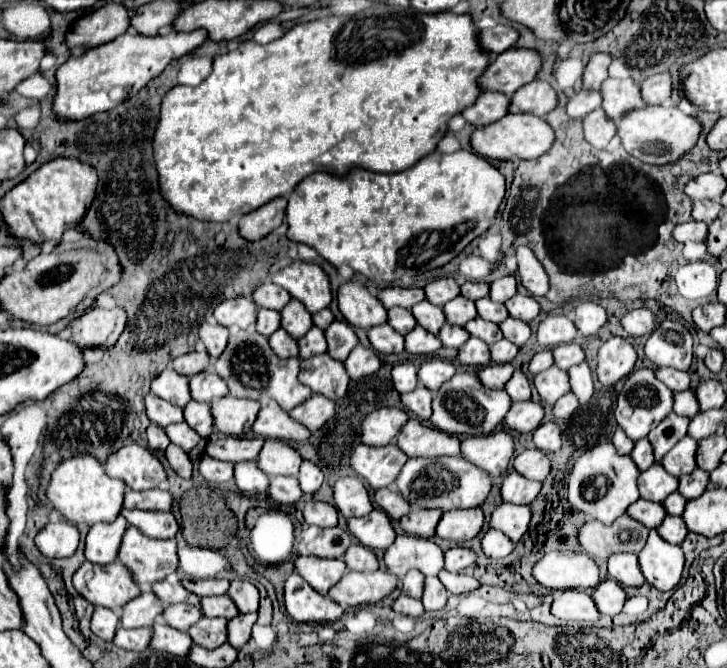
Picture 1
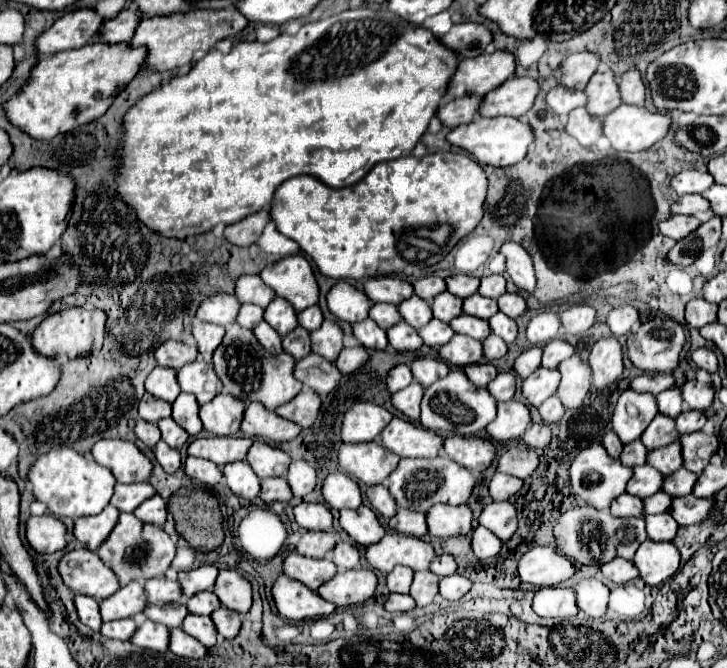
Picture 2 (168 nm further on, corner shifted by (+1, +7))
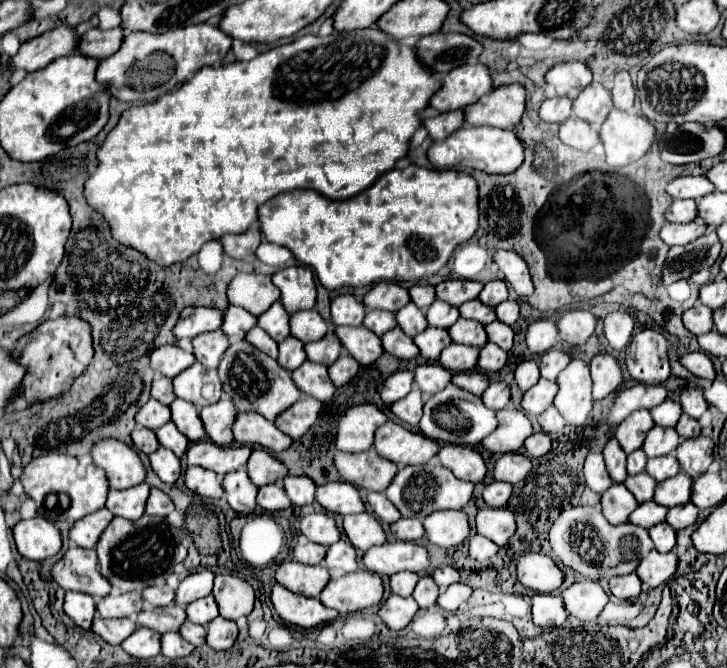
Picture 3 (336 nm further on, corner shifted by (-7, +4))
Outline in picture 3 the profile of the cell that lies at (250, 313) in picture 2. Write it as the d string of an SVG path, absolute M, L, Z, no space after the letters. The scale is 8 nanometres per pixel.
M229 306L225 312L223 312L223 326L221 330L227 334L227 336L237 336L237 338L243 338L245 332L249 332L249 328L253 328L257 322L255 316L249 316L249 312L245 312L243 308L237 308L237 306Z

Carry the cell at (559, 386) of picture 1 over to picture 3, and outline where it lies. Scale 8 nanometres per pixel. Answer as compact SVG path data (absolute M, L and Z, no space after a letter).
M539 380L533 388L529 388L529 390L523 394L521 406L523 406L523 410L525 410L527 414L539 416L541 412L545 412L545 410L551 406L555 394L557 394L557 384L555 384L555 382Z

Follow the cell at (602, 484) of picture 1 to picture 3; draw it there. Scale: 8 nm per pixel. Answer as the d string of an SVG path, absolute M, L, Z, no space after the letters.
M591 452L585 458L583 474L585 474L587 486L591 490L595 490L597 494L605 492L605 488L609 488L613 484L613 480L609 480L609 474L605 472L605 462L603 462L603 456L599 452Z

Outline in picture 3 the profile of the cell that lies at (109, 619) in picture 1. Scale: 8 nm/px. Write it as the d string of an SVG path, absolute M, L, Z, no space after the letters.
M67 592L63 610L77 626L81 626L83 630L89 630L95 618L95 600L83 592Z

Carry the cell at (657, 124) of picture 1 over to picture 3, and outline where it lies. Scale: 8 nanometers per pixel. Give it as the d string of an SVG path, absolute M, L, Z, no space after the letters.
M611 110L599 128L599 138L605 146L607 164L621 168L639 160L651 148L655 128L643 116Z

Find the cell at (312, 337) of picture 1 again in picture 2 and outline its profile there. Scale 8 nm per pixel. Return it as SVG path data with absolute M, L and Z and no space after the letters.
M303 327L293 329L293 333L283 337L283 349L287 353L291 353L295 359L303 359L305 355L311 353L311 339L309 339L309 331Z

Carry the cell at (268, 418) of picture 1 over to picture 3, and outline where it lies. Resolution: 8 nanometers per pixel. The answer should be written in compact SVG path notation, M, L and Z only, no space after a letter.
M257 412L237 414L233 424L233 438L239 444L257 444L271 452L283 452L293 442L289 436L277 430L273 422L257 416Z

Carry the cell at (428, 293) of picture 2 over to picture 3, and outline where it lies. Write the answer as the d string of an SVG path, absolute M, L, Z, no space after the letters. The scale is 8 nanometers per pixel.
M415 284L409 288L409 296L411 296L411 302L425 312L435 300L435 288L429 284Z

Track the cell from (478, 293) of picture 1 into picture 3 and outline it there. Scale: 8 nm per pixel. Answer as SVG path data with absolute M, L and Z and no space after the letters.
M447 280L435 286L437 300L443 300L453 306L461 306L463 302L469 302L479 296L483 284L469 282L469 280Z

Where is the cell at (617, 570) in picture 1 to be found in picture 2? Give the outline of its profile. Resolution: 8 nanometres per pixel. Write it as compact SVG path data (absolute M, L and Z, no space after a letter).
M615 557L613 561L605 563L601 567L601 573L613 581L613 583L629 583L633 581L635 577L639 577L639 571L637 567L631 563L631 561L625 561L623 557Z

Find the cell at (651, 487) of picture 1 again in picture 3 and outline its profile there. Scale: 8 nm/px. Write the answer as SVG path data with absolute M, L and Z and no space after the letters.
M641 472L637 476L629 476L625 482L627 490L635 496L637 502L647 502L647 500L653 500L653 490L657 486L657 482L647 474L647 472Z

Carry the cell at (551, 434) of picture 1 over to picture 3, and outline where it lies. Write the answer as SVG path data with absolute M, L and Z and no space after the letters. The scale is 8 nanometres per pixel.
M537 432L537 434L531 434L527 440L525 440L525 452L527 456L543 456L549 452L551 448L551 438L545 434L545 432Z

